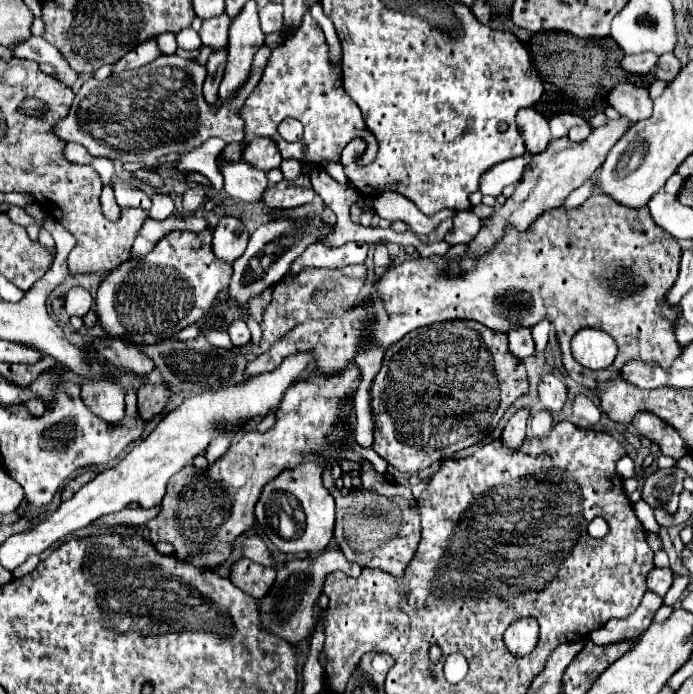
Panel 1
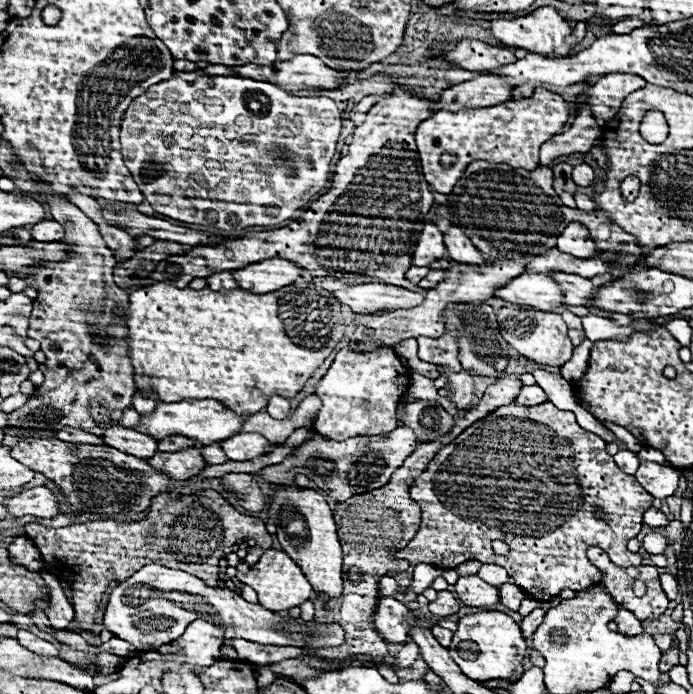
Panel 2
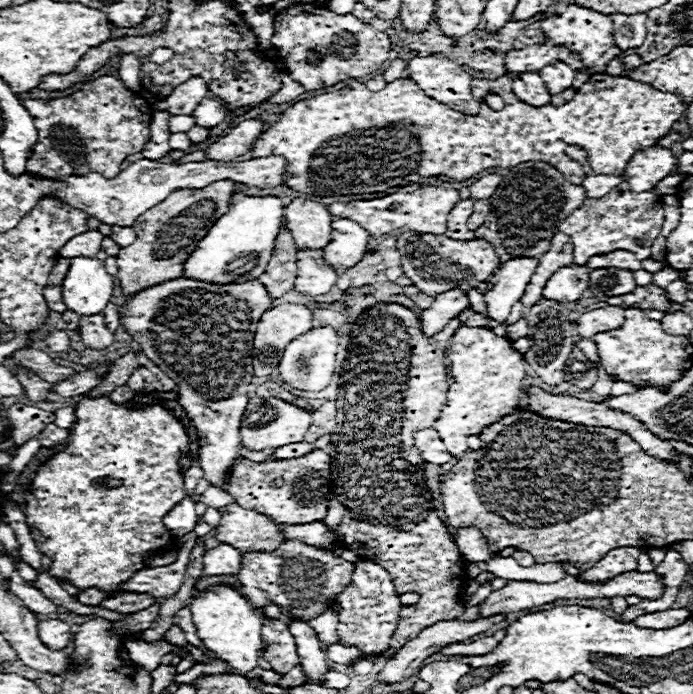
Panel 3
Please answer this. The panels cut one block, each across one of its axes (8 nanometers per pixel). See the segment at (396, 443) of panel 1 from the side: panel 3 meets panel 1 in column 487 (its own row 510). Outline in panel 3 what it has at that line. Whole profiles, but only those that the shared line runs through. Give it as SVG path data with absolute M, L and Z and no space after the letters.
M378 304L366 310L352 326L348 358L344 360L342 374L338 378L336 428L330 440L330 448L334 452L328 452L332 456L332 502L328 504L324 524L340 532L340 544L344 548L354 550L364 560L380 564L386 572L390 572L398 596L410 590L420 592L420 606L402 606L400 610L400 624L396 624L396 632L390 640L390 648L394 650L400 650L408 640L416 638L420 630L432 626L434 622L460 618L466 610L460 604L466 560L460 554L454 536L432 508L434 504L424 476L426 462L420 458L420 452L416 452L412 442L420 428L430 428L434 424L440 416L442 404L446 402L448 376L444 352L448 338L458 326L460 318L454 316L438 336L428 338L420 330L418 314L400 304Z

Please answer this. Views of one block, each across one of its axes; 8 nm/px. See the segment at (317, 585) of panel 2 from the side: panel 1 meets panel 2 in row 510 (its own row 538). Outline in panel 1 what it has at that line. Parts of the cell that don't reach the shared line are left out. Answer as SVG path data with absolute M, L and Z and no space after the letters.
M304 462L298 468L284 470L276 480L266 484L262 490L262 496L256 504L256 518L262 528L262 532L270 538L270 542L286 554L298 554L298 552L324 552L326 546L332 540L332 530L334 530L334 498L332 494L324 488L322 484L322 464L326 462Z

